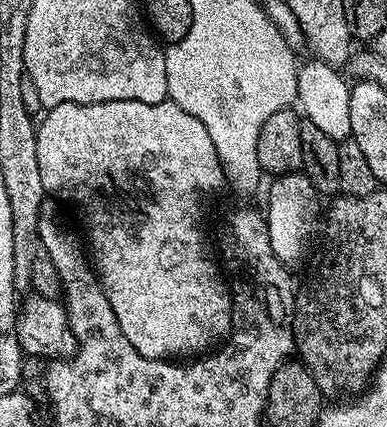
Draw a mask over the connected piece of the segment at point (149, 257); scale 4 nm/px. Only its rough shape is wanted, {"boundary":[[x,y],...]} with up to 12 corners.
{"boundary":[[171,101],[64,103],[52,198],[143,357],[233,327],[205,248],[227,172]]}

